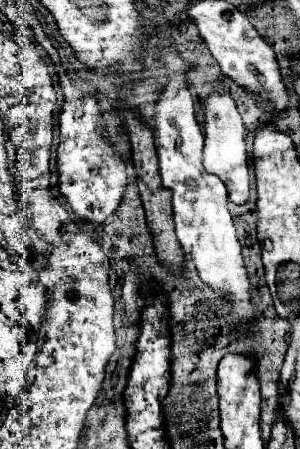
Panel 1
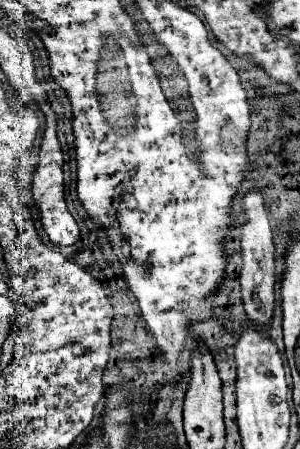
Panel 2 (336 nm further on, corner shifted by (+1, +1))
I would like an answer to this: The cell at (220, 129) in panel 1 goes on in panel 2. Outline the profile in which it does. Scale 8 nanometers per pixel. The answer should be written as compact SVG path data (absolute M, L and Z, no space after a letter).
M253 190L243 196L245 216L247 222L241 226L241 248L243 248L243 268L239 272L241 292L243 292L243 304L247 316L263 326L269 324L273 318L273 306L275 306L275 246L273 246L273 234L267 210L263 206L263 196L259 190Z

